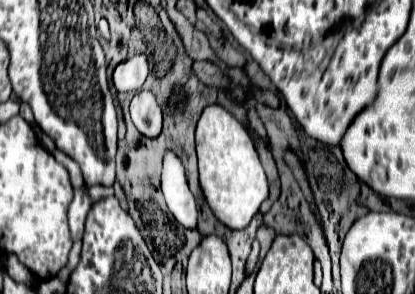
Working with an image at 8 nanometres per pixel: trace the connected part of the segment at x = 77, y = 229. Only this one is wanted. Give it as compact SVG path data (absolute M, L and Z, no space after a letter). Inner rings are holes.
M75 188L73 190L73 200L69 204L69 230L71 230L71 240L79 240L83 236L83 226L85 226L85 216L91 208L91 198L87 194L87 188Z

